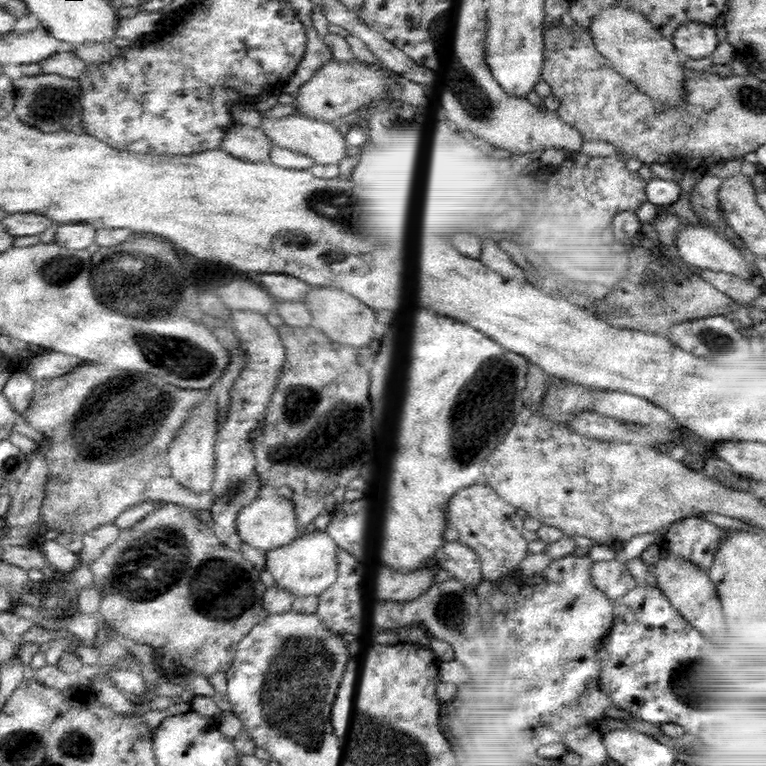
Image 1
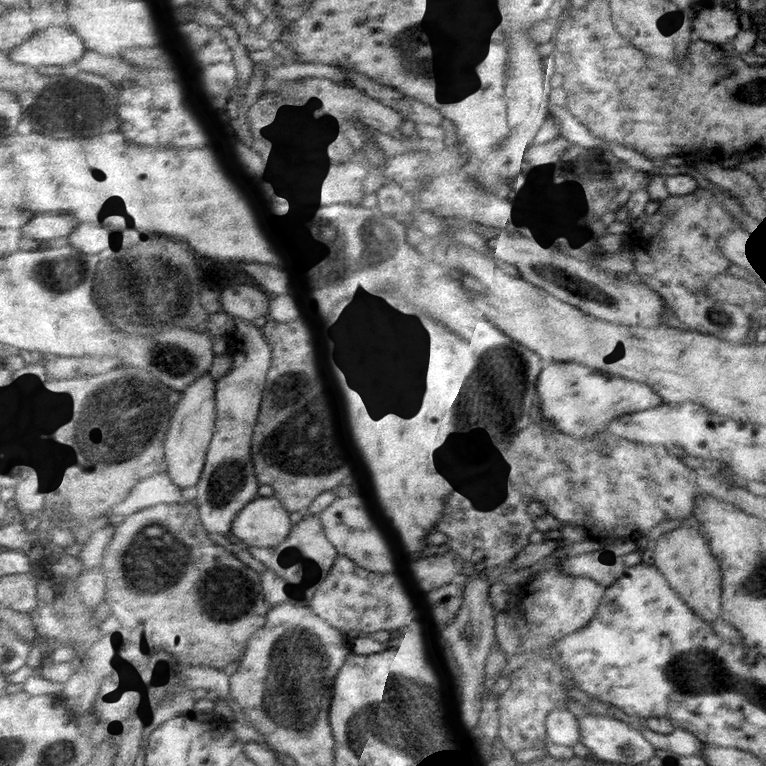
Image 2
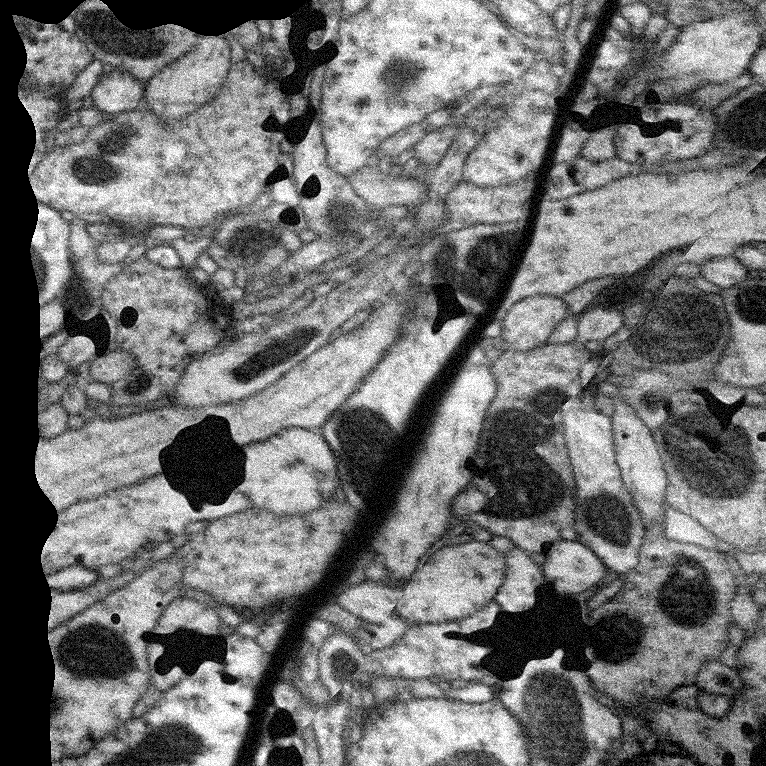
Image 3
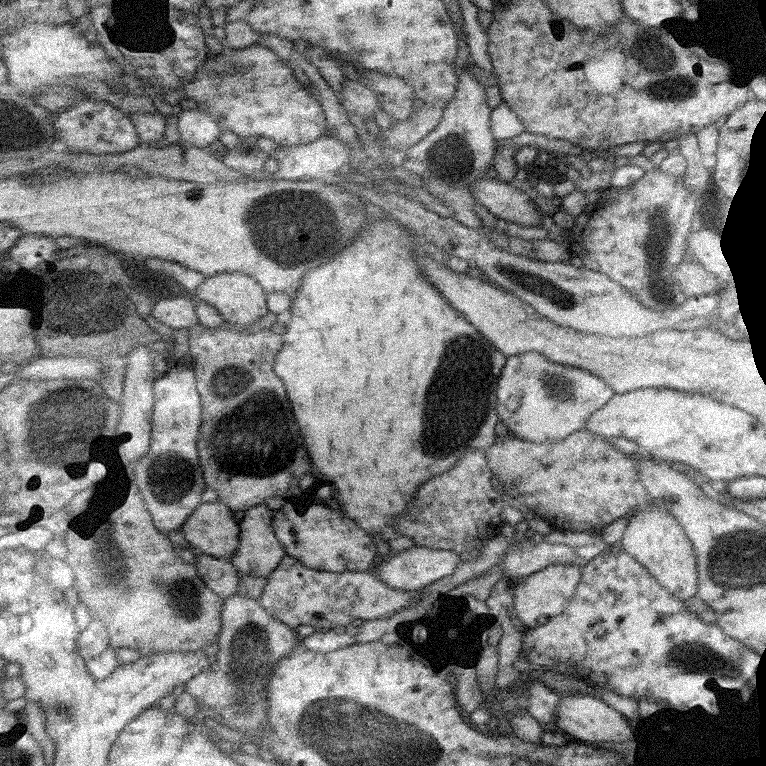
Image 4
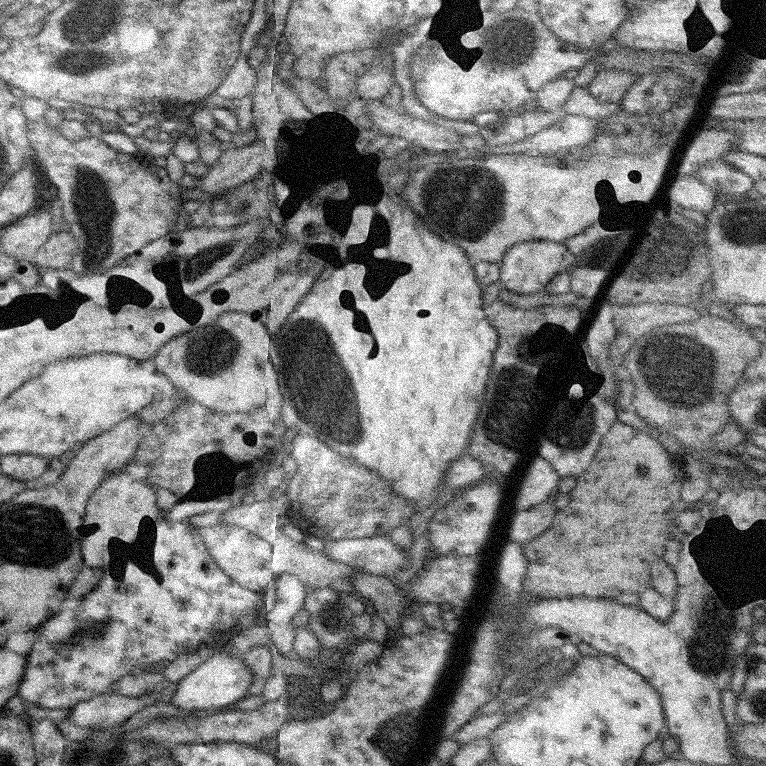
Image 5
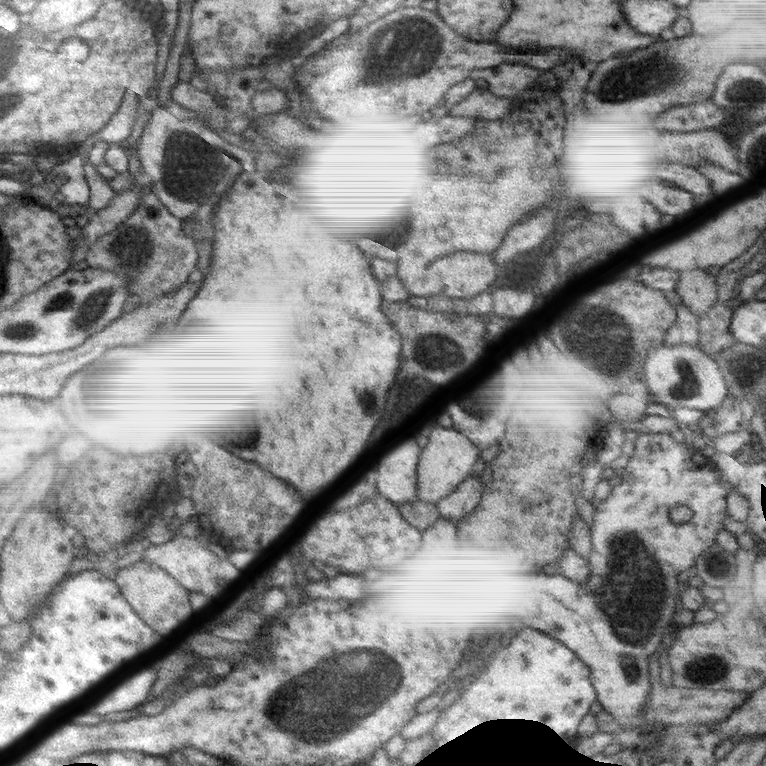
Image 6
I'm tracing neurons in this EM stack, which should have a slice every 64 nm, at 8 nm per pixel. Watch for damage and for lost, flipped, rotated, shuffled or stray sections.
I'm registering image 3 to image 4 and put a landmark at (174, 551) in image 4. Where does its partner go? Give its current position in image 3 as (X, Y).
(616, 589)

